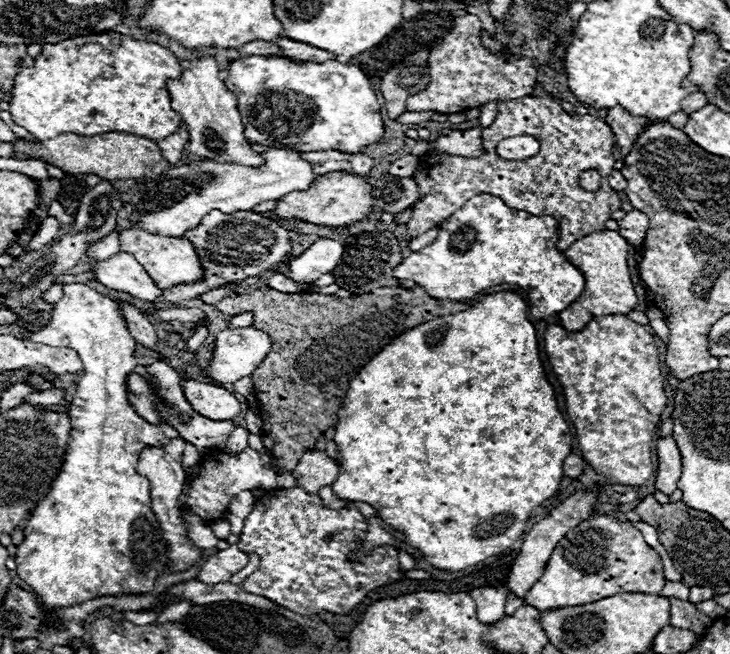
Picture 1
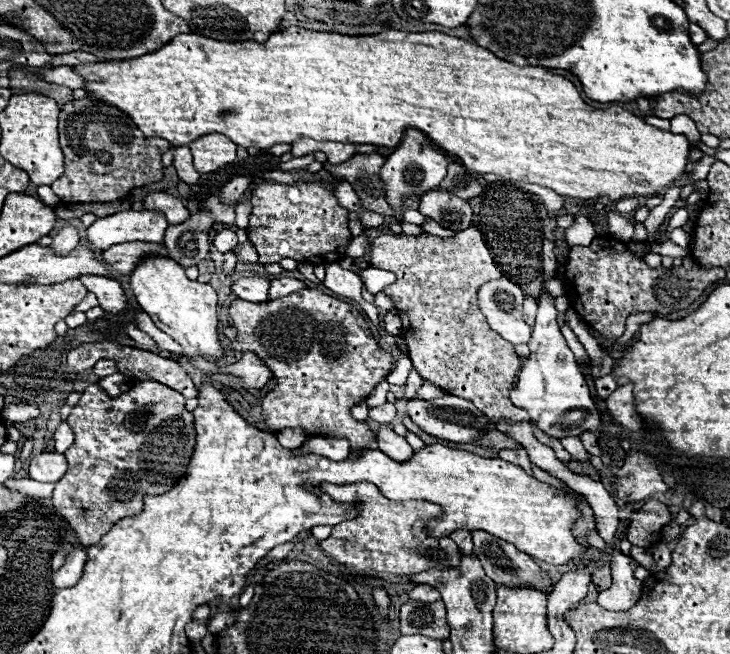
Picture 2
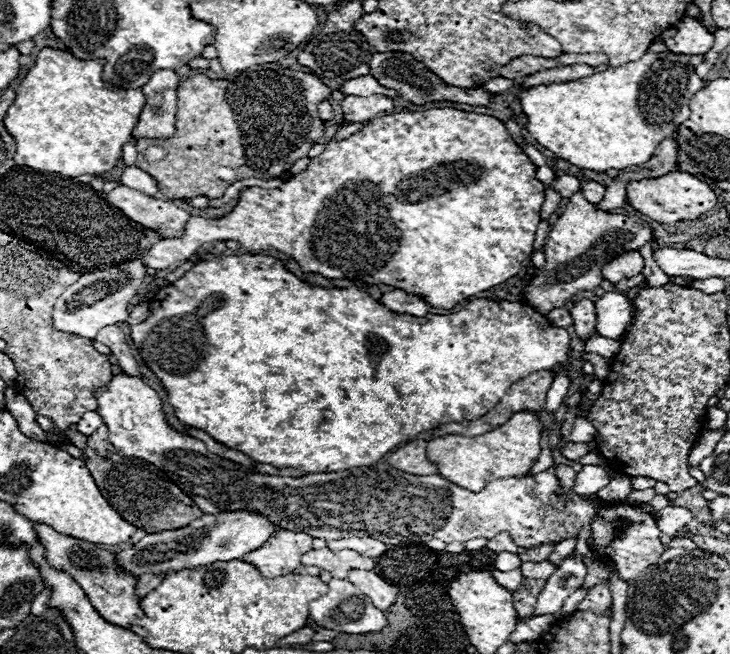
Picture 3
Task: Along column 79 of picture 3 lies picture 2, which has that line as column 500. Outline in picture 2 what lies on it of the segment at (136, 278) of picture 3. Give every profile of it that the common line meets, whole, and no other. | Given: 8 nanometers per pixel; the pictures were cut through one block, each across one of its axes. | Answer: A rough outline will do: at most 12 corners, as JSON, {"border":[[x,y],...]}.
{"border":[[510,280],[480,288],[480,310],[510,344],[528,344],[522,290]]}

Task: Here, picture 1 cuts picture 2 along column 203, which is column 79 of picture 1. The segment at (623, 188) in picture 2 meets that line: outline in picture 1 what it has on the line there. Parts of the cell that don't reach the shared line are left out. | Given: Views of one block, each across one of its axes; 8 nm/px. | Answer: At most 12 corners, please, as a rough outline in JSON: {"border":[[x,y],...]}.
{"border":[[118,32],[44,46],[10,114],[38,140],[182,124],[168,48]]}

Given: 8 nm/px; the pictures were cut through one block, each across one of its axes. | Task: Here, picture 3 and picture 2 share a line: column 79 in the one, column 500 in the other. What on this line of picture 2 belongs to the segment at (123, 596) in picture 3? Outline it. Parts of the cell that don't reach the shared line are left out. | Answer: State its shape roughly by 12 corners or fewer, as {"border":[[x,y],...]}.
{"border":[[472,532],[474,556],[504,586],[550,590],[546,572],[510,542]]}

